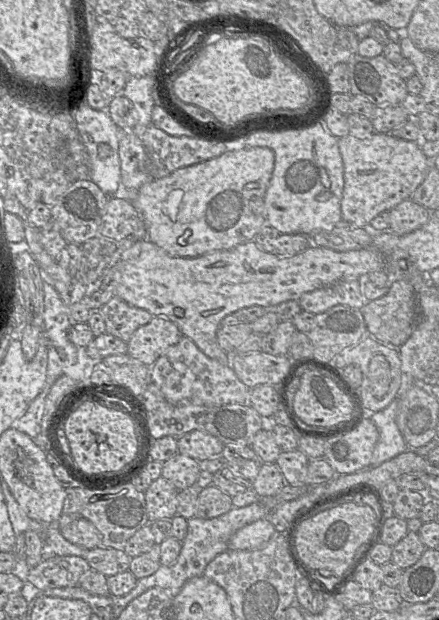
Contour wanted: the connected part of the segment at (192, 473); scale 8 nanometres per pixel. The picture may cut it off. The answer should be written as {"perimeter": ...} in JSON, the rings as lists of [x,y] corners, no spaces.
{"perimeter":[[[177,453],[162,463],[162,477],[172,483],[178,490],[194,486],[200,473],[197,460]]]}

